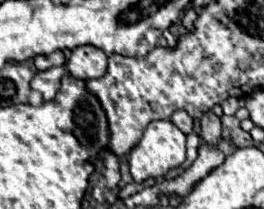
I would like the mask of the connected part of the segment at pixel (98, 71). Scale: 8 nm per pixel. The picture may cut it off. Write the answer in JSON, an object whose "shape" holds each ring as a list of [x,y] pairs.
{"shape":[[[82,45],[72,51],[66,69],[70,71],[72,77],[90,81],[102,77],[106,73],[106,65],[108,65],[108,55],[102,49],[92,45]]]}

